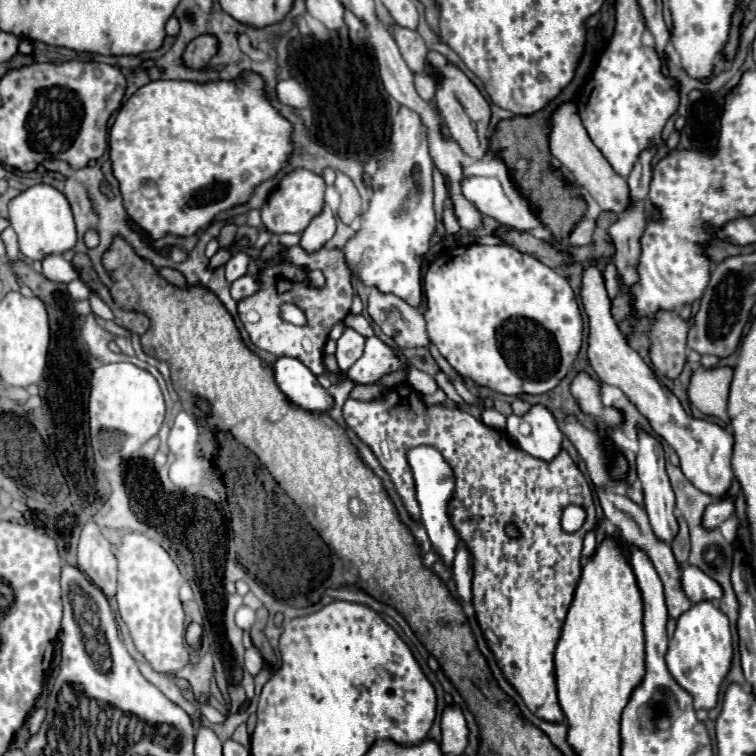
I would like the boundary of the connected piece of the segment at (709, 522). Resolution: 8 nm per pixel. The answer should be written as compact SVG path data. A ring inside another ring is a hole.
M732 498L714 500L712 504L706 506L706 510L702 514L702 526L706 530L714 530L714 528L718 528L732 514L734 514L734 500Z

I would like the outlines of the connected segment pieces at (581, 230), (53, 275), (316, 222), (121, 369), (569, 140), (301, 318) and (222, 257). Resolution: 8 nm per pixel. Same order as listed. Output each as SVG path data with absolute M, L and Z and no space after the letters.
M584 218L578 222L578 228L574 228L574 232L570 234L568 242L574 246L584 246L590 244L594 238L594 230L596 230L596 220L592 218Z
M50 254L42 260L42 274L48 278L48 280L54 280L54 282L72 282L78 272L74 270L74 266L64 260L60 254Z
M324 206L324 210L308 224L308 228L300 236L300 246L312 254L318 252L336 232L336 218L332 216L330 208Z
M130 362L102 364L94 368L90 378L88 416L96 464L104 470L120 466L120 462L130 458L134 450L138 450L154 434L158 434L164 422L164 412L164 396L156 378L148 370L138 368Z
M572 102L562 104L554 114L552 114L552 132L549 136L550 153L558 162L562 164L564 170L572 176L572 180L588 194L592 196L602 210L606 212L616 212L622 214L632 206L630 200L630 188L626 178L616 174L608 160L602 156L602 152L592 144L586 128L582 126L582 120L576 112L576 106Z
M286 304L282 306L282 316L292 322L292 324L298 324L298 326L304 326L306 324L306 316L300 308L294 308L294 304Z
M218 250L218 252L210 258L210 266L208 266L208 270L216 270L216 268L224 266L224 264L230 260L230 256L232 256L230 250Z

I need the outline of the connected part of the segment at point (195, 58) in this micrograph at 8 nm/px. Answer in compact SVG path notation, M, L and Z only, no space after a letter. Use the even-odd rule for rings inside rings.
M198 36L186 48L184 62L192 68L204 68L206 62L216 54L216 46L218 46L218 42L214 36Z

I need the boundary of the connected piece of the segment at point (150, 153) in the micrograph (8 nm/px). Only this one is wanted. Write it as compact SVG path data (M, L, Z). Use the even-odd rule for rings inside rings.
M246 70L242 72L236 80L216 80L216 82L190 82L190 80L154 80L142 88L138 88L126 104L122 104L112 128L110 128L110 162L112 162L112 172L114 178L120 182L120 192L122 192L122 200L124 200L124 210L128 212L130 220L136 222L152 240L160 240L168 234L174 236L194 236L200 228L210 226L210 222L216 218L218 212L226 212L232 210L238 204L246 204L256 186L262 184L264 180L274 178L286 164L288 158L294 152L294 140L292 140L292 124L272 106L268 94L266 94L266 86L264 86L264 78L258 72Z

